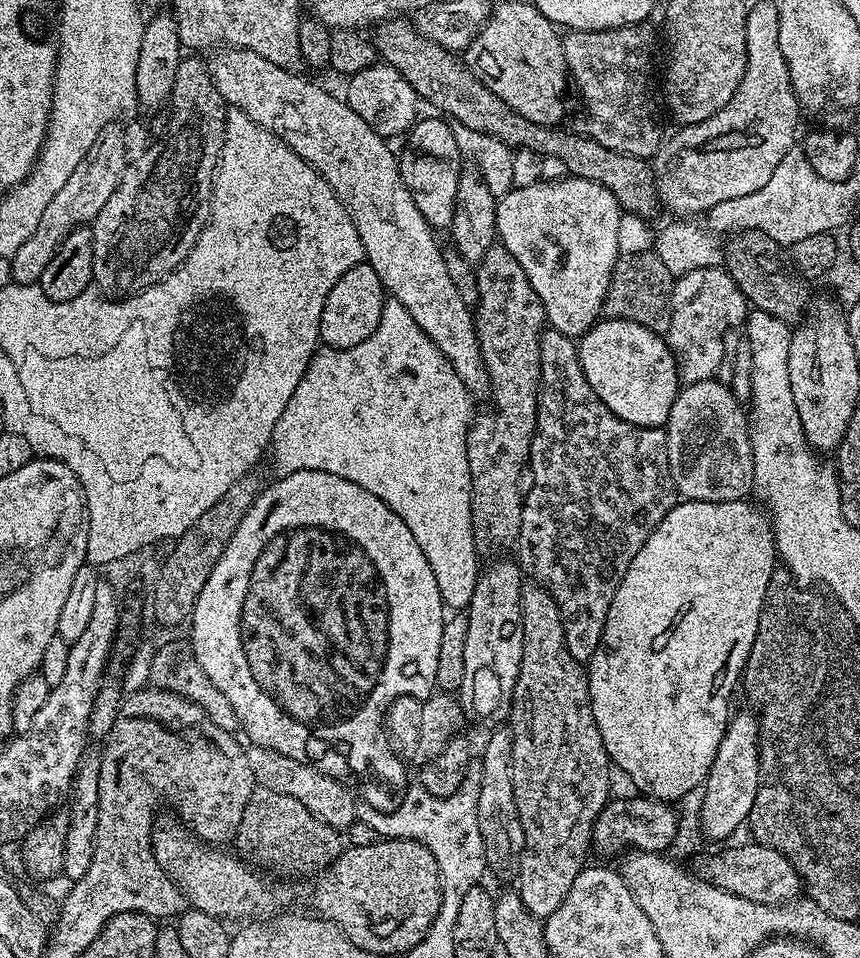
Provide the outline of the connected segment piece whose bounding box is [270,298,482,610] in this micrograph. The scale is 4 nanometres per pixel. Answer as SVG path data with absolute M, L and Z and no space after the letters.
M388 298L378 326L366 342L353 348L324 346L312 356L298 390L290 394L290 402L274 426L270 457L280 476L302 470L329 472L382 498L406 522L414 542L422 546L445 609L464 610L474 598L476 579L482 571L472 529L472 479L466 458L468 425L474 419L472 403L473 397L442 350L410 318L410 310L402 302Z

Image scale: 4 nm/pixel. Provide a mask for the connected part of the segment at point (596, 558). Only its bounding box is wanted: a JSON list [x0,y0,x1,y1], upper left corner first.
[514,326,678,662]

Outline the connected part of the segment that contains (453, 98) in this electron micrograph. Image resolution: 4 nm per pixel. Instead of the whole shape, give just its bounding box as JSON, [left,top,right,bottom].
[374,19,658,218]

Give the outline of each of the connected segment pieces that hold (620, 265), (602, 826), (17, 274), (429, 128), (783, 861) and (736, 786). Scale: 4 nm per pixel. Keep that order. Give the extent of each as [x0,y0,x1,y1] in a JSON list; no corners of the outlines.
[[602,251,674,333],[592,794,678,854],[12,121,128,284],[398,114,462,230],[695,842,802,904],[701,711,760,840]]

